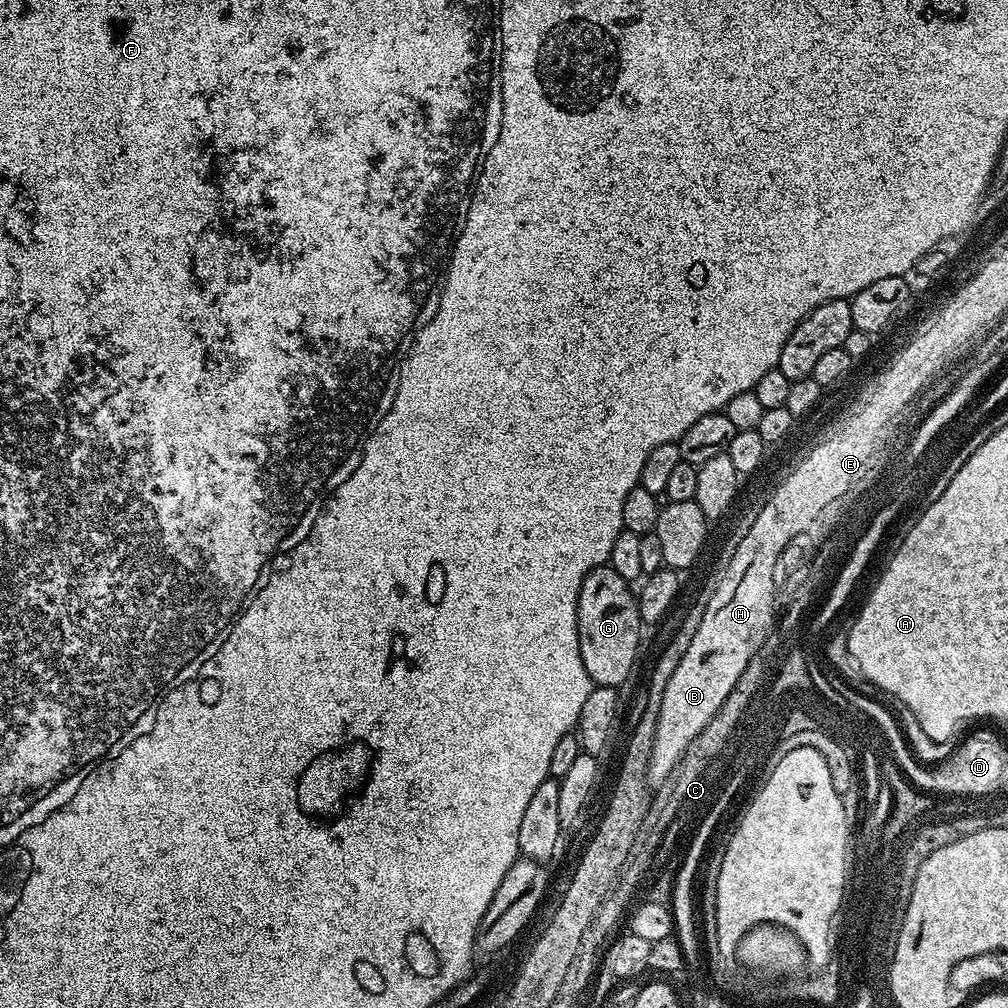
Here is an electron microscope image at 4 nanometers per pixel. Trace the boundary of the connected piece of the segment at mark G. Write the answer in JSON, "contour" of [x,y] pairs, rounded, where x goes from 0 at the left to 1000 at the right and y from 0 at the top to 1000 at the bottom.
{"contour":[[[590,563],[581,569],[577,577],[577,585],[573,589],[573,633],[575,634],[575,648],[577,661],[581,661],[581,669],[586,673],[588,680],[597,683],[614,684],[615,679],[623,675],[627,662],[631,659],[631,650],[635,647],[635,597],[628,580],[617,573],[606,563]]]}

